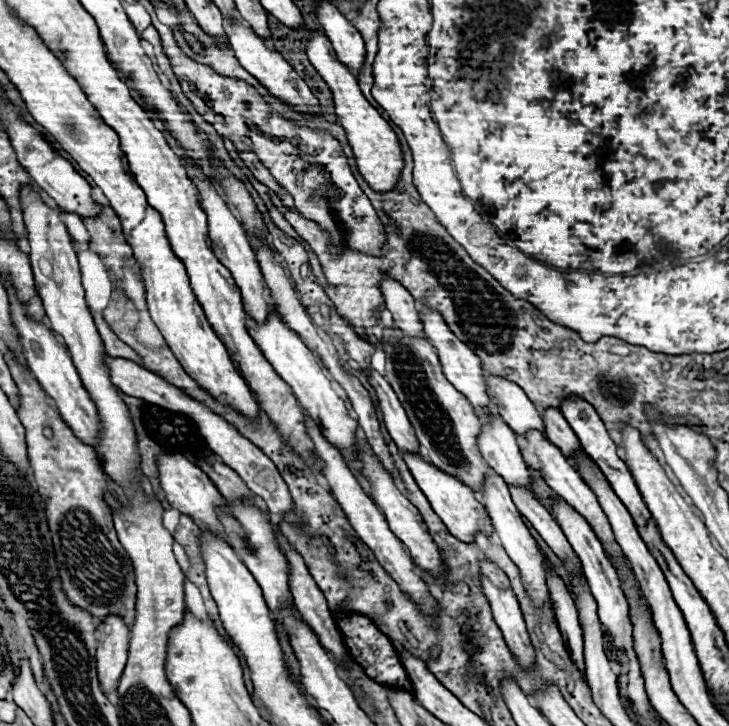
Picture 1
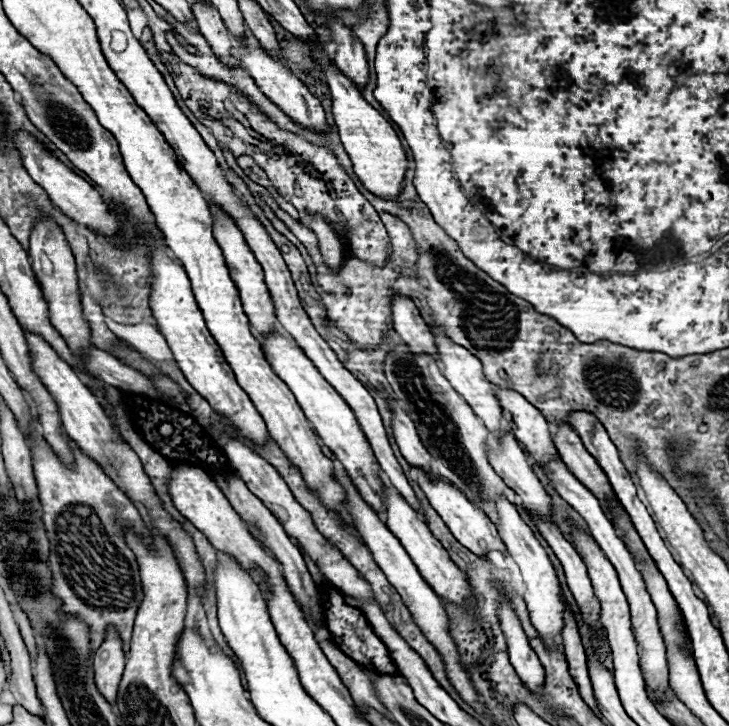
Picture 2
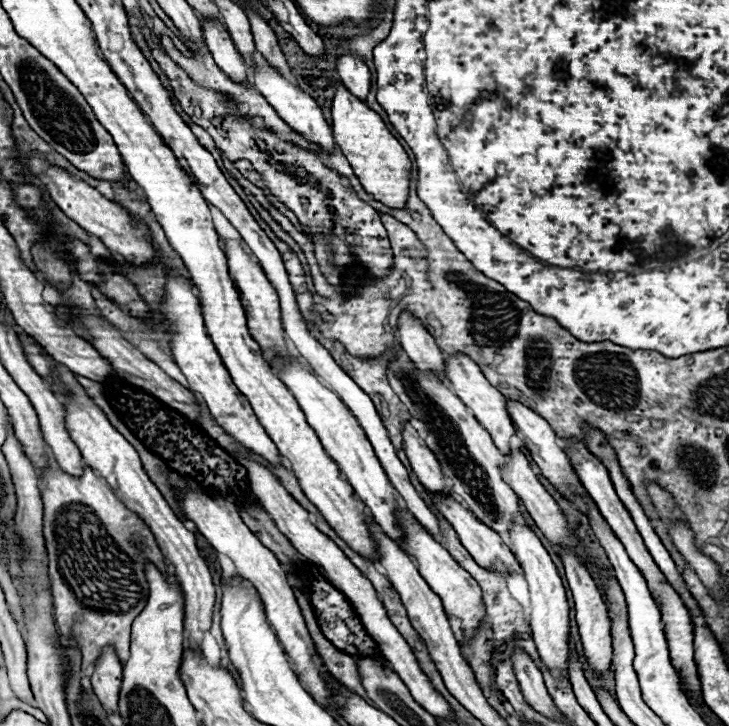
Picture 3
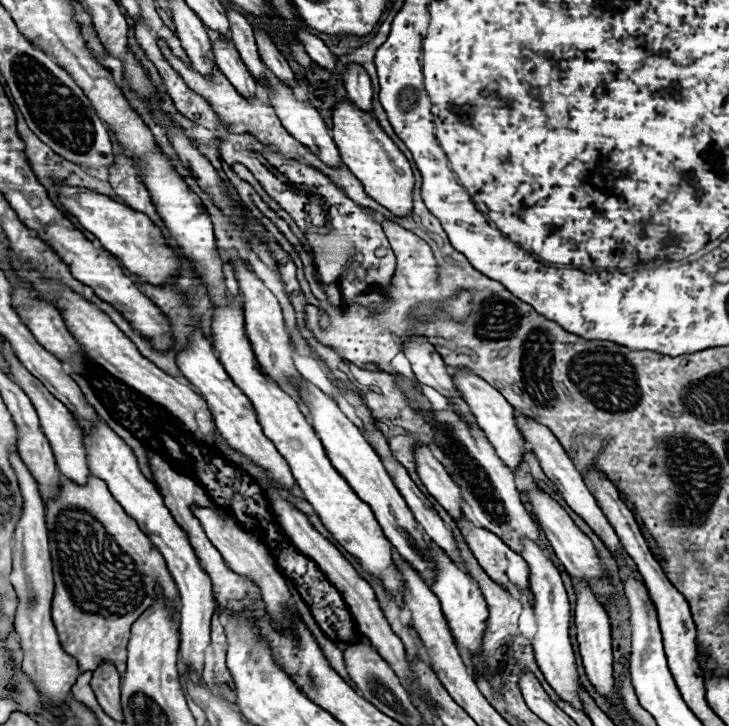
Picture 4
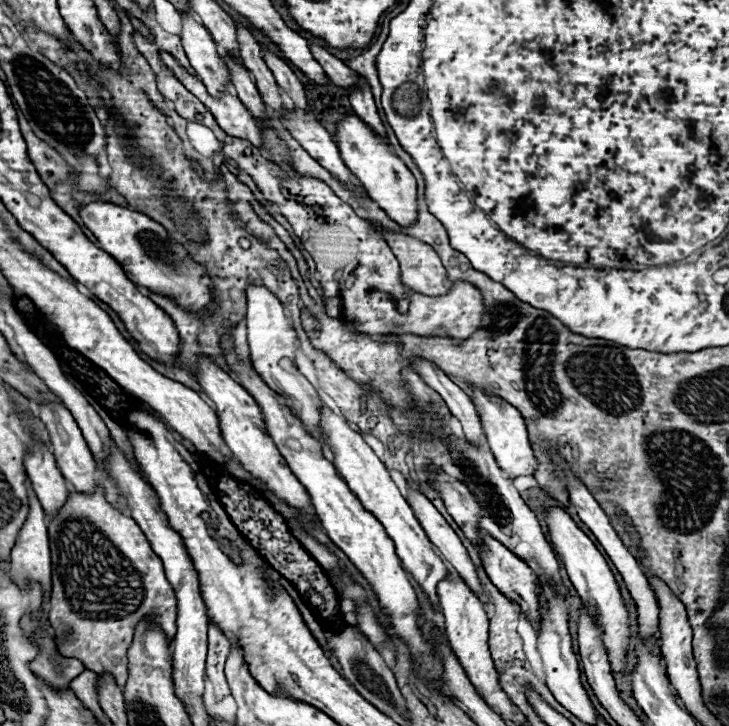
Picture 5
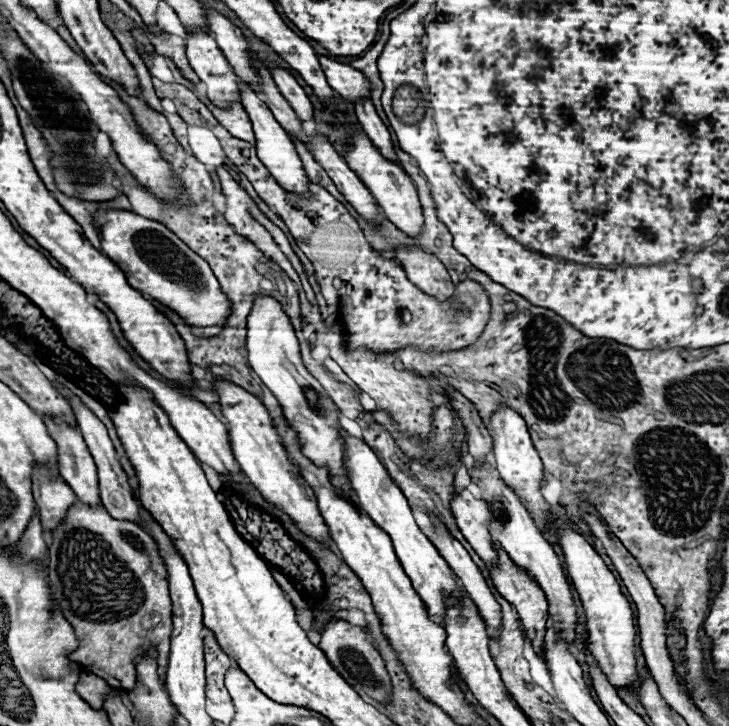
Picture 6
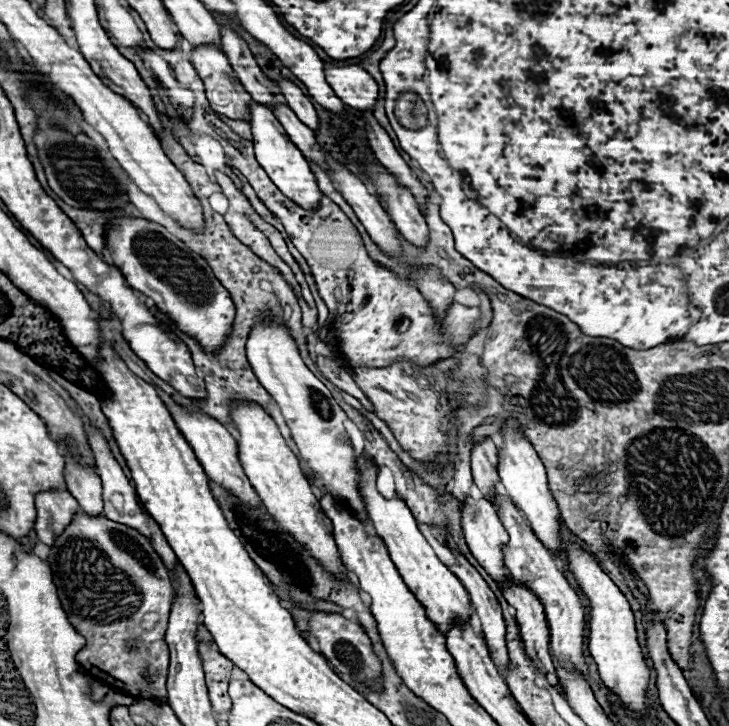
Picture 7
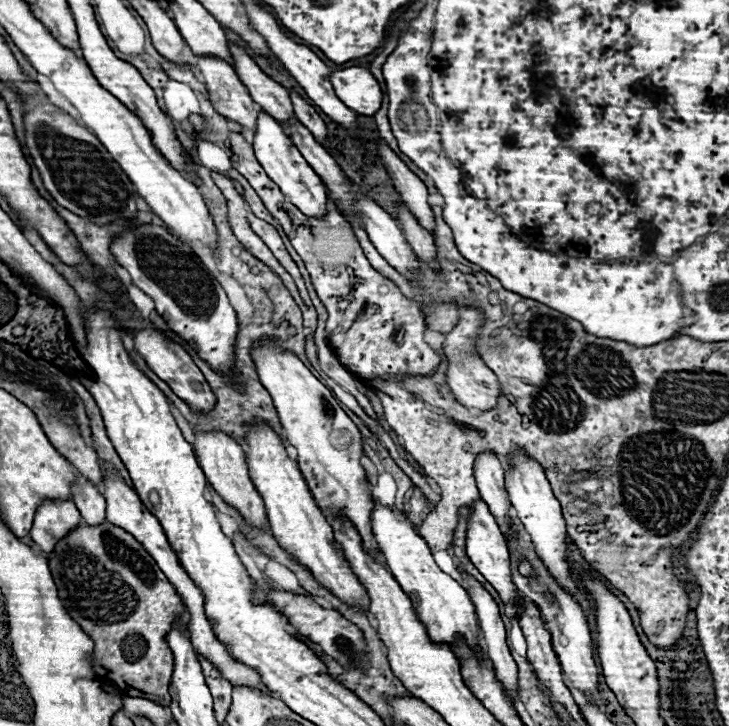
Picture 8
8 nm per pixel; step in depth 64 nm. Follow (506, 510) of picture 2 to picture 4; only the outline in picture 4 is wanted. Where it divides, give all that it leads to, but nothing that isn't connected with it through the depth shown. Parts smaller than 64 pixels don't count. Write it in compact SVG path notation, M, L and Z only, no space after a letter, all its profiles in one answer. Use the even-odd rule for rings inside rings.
M522 538L520 556L528 564L530 592L534 596L534 618L536 618L538 632L534 636L532 646L536 652L536 662L538 662L540 670L544 672L548 684L558 692L558 696L562 696L564 700L574 704L574 708L582 708L582 702L578 700L578 672L574 666L576 658L574 658L574 650L572 650L572 642L570 642L570 634L568 634L570 604L568 604L568 596L564 592L560 572L552 564L552 560L546 556L546 552L530 538Z

